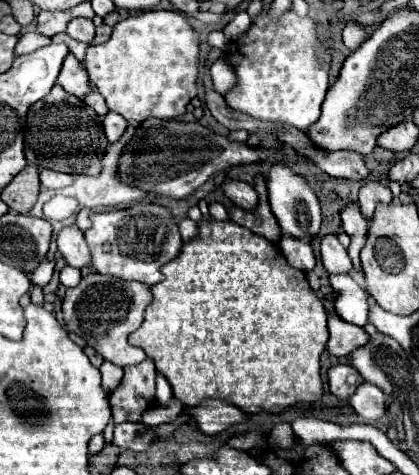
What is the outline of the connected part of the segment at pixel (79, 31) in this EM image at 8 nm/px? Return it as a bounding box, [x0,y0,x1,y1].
[66,18,94,44]

